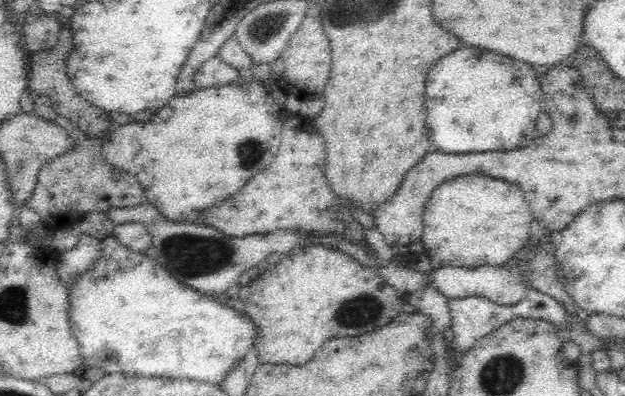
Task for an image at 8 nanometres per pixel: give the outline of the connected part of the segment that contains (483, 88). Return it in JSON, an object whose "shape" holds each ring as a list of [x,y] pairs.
{"shape":[[[461,47],[447,57],[441,57],[437,65],[427,73],[425,85],[425,113],[427,135],[431,145],[439,152],[466,154],[467,152],[509,151],[531,145],[539,137],[537,115],[544,108],[543,90],[531,65],[491,53],[477,47]]]}

